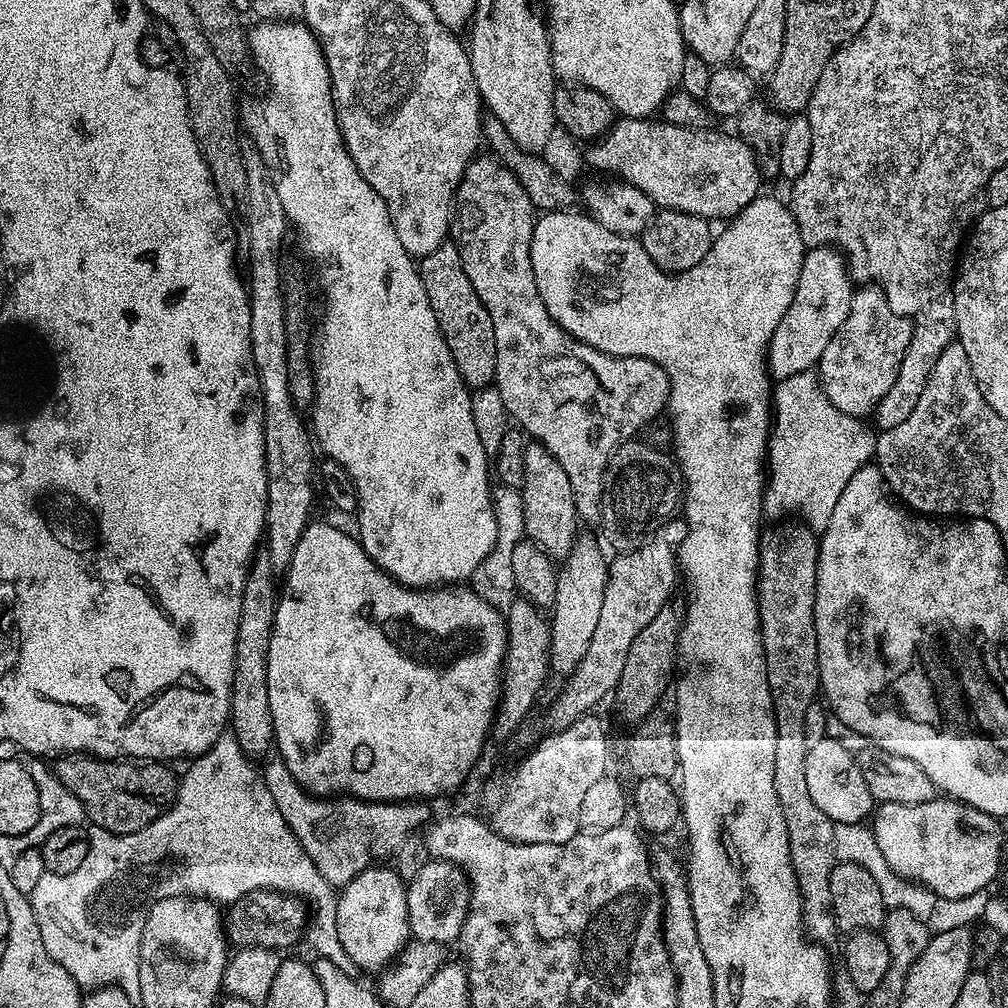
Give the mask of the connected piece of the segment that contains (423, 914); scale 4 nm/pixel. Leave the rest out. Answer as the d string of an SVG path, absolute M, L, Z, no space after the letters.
M434 860L419 871L418 876L407 881L410 933L422 942L438 942L445 946L459 941L464 919L468 916L468 903L472 889L463 868L449 860Z

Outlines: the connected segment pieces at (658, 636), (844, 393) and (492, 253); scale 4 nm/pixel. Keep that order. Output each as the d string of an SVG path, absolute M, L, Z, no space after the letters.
M669 602L654 614L653 620L638 633L630 646L630 654L626 654L626 666L622 666L622 674L616 683L614 700L620 716L629 726L635 726L661 707L660 699L664 691L669 691L674 680L674 665L678 660L676 642L680 638L680 627L684 624L683 603Z
M860 286L853 291L850 310L838 330L826 342L818 365L824 394L838 410L857 418L875 413L878 402L886 398L898 366L910 346L912 322L899 316L888 304L884 291L878 286Z
M488 154L482 156L469 162L464 179L456 187L454 215L450 221L450 240L462 258L462 266L466 270L466 278L470 278L470 286L474 286L494 326L494 387L498 390L502 406L508 411L509 417L535 443L550 450L550 454L558 458L558 466L566 470L570 490L574 490L577 517L581 521L596 522L600 519L604 471L612 457L612 451L625 440L633 439L639 428L646 427L660 411L668 408L668 376L662 366L652 360L641 356L611 356L580 340L574 340L550 318L536 290L530 266L528 247L532 241L534 223L534 209L530 198L526 198L526 190L518 186L514 174L510 174L510 170L504 168L498 159Z

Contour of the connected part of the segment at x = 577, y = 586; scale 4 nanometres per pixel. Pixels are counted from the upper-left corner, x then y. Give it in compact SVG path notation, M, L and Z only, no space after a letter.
M577 535L570 554L558 568L556 593L550 609L552 645L548 651L548 662L551 671L555 674L557 672L560 678L568 677L582 660L582 654L586 654L586 646L590 646L590 638L594 638L594 629L602 614L609 561L604 560L605 549L601 548L596 545L594 537Z

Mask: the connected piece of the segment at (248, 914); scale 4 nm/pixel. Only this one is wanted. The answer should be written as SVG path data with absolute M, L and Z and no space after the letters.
M271 890L251 892L227 905L226 939L236 950L242 948L281 950L280 948L288 948L299 940L301 943L309 920L309 909L297 897Z

